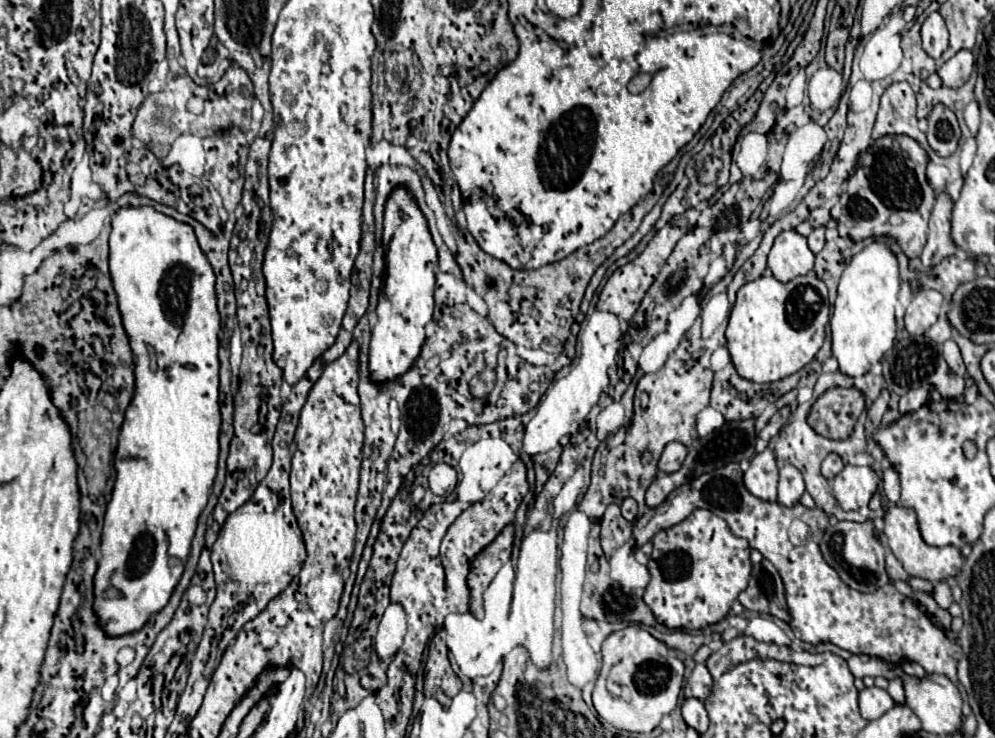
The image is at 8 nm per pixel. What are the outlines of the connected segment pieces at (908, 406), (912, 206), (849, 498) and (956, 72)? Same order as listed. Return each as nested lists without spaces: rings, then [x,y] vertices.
[[[925,387],[913,389],[913,391],[909,391],[907,395],[901,397],[901,401],[899,401],[899,411],[901,411],[901,413],[917,411],[921,405],[927,403],[927,399],[929,399],[929,389],[925,389]]]
[[[887,135],[885,139],[877,139],[867,153],[863,153],[863,165],[855,169],[855,173],[849,177],[847,191],[841,197],[841,201],[831,209],[831,217],[839,225],[839,233],[843,237],[849,237],[853,241],[863,241],[867,237],[875,235],[891,235],[897,239],[901,249],[907,257],[919,257],[927,239],[927,221],[931,215],[931,209],[935,205],[935,191],[929,187],[925,177],[927,167],[927,153],[925,153],[925,165],[913,163],[909,157],[905,157],[901,151],[923,151],[917,141],[903,137],[903,135]]]
[[[845,465],[833,479],[833,497],[843,511],[857,511],[861,505],[867,505],[877,489],[879,477],[871,467]]]
[[[959,51],[955,57],[943,63],[937,73],[943,79],[945,87],[961,87],[971,77],[974,66],[975,57],[971,55],[971,51]]]

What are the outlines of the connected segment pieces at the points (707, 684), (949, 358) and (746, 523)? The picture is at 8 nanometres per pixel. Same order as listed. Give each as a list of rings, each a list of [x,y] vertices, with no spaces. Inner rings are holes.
[[[697,663],[693,673],[691,673],[691,677],[687,679],[687,685],[691,687],[693,697],[705,699],[709,695],[709,691],[711,691],[711,683],[713,683],[713,677],[711,677],[707,665],[705,663]]]
[[[949,339],[949,341],[943,343],[943,357],[945,357],[945,361],[949,363],[949,367],[951,367],[957,375],[963,375],[963,377],[967,375],[965,363],[963,363],[961,353],[959,353],[959,347],[957,347],[957,343],[955,343],[953,339]]]
[[[729,463],[677,487],[677,491],[673,491],[665,503],[655,509],[647,509],[647,513],[635,521],[633,537],[637,547],[645,545],[657,531],[681,523],[691,511],[709,509],[711,513],[723,517],[737,537],[747,537],[751,549],[757,549],[775,565],[785,583],[785,597],[793,617],[791,629],[797,639],[811,645],[833,643],[851,653],[873,655],[895,665],[901,665],[903,661],[915,661],[929,675],[947,675],[963,693],[963,685],[957,679],[957,663],[963,651],[957,647],[957,643],[951,643],[943,629],[933,625],[929,617],[921,613],[919,607],[909,597],[901,595],[891,583],[875,593],[859,593],[845,587],[833,567],[823,561],[819,541],[829,517],[821,509],[805,509],[801,503],[795,507],[781,507],[779,503],[759,501],[745,489],[745,485],[741,485],[741,479],[743,471],[739,469],[739,463]],[[793,519],[805,521],[811,529],[811,541],[803,547],[793,547],[787,539],[787,529]]]

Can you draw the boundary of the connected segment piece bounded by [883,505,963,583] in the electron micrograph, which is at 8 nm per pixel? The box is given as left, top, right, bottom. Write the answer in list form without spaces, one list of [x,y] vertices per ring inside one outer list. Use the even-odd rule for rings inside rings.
[[[893,505],[885,511],[885,527],[883,527],[883,535],[887,537],[887,547],[893,551],[893,555],[901,561],[901,565],[905,567],[905,571],[911,577],[921,577],[921,579],[929,579],[929,581],[941,581],[947,577],[957,575],[963,557],[959,553],[957,547],[931,547],[921,539],[919,527],[917,527],[917,517],[913,509],[905,509],[899,505]]]

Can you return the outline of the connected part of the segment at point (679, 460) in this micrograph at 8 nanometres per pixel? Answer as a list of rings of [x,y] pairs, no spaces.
[[[679,441],[669,443],[669,445],[665,447],[661,459],[659,459],[659,471],[663,471],[663,473],[673,473],[673,471],[677,471],[677,469],[683,465],[687,453],[689,453],[687,445],[683,445],[683,443],[679,443]]]

